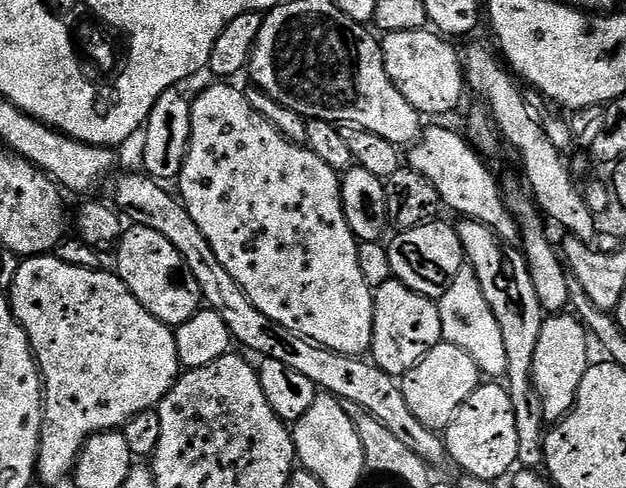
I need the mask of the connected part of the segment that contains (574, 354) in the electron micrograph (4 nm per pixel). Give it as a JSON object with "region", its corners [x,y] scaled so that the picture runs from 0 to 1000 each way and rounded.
{"region":[[[888,639],[871,650],[866,680],[859,689],[859,713],[853,713],[850,756],[853,795],[859,795],[859,811],[866,816],[871,867],[891,867],[914,842],[930,770],[936,770],[942,748],[939,701],[942,703],[941,670],[919,641]]]}

